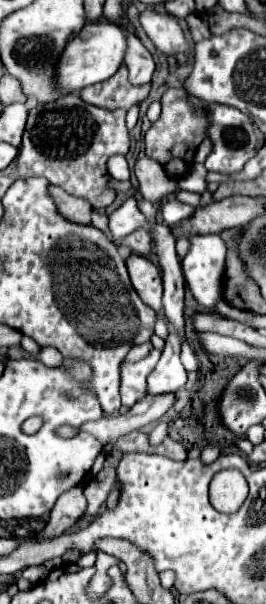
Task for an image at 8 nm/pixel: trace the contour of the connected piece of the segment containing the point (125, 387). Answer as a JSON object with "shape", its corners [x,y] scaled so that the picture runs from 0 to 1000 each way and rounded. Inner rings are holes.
{"shape":[[[575,576],[538,596],[508,603],[455,603],[455,669],[470,675],[492,675],[508,666],[545,659],[553,652],[553,623],[598,599],[605,583]]]}

